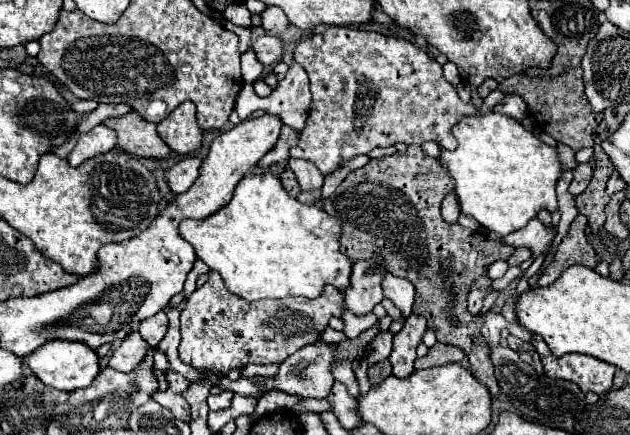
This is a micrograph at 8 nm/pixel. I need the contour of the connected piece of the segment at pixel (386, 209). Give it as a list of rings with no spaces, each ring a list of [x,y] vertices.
[[[410,145],[404,153],[394,153],[382,159],[370,159],[364,167],[352,171],[328,197],[322,199],[322,209],[340,219],[342,223],[342,237],[340,237],[340,251],[350,259],[368,259],[372,255],[382,255],[388,271],[396,277],[404,277],[412,281],[416,287],[416,301],[414,313],[424,315],[428,319],[428,327],[436,331],[440,343],[460,347],[470,357],[470,369],[478,381],[482,381],[492,397],[500,395],[500,385],[494,377],[494,367],[490,361],[490,349],[484,341],[480,327],[484,319],[480,315],[472,315],[466,309],[466,297],[470,285],[486,275],[490,263],[498,259],[508,259],[514,253],[514,247],[504,245],[500,241],[486,239],[482,233],[476,231],[476,243],[472,243],[472,231],[460,227],[458,223],[446,223],[440,215],[440,203],[444,195],[452,191],[452,177],[438,159],[426,155],[420,145]]]

